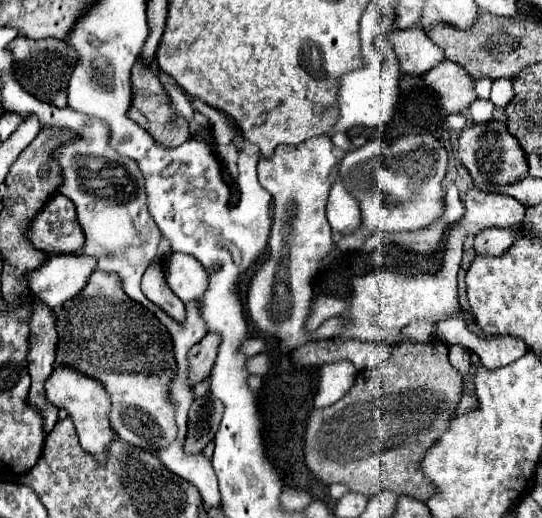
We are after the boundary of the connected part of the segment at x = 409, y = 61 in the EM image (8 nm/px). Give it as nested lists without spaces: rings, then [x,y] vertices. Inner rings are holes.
[[[422,28],[394,30],[386,36],[398,56],[404,74],[422,76],[424,72],[434,68],[434,64],[444,60],[442,48],[438,48]]]

